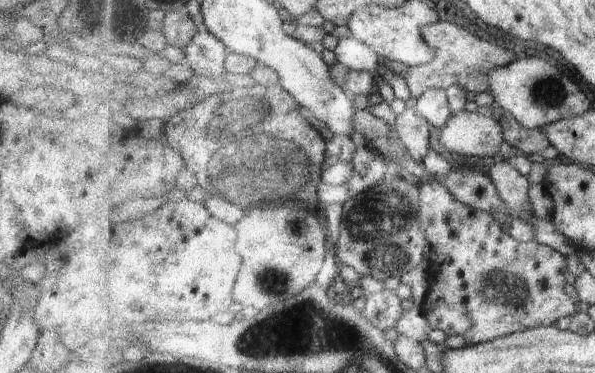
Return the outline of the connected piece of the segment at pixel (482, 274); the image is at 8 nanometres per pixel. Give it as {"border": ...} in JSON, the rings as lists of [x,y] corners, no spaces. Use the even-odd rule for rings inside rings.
{"border":[[[433,178],[427,184],[421,182],[420,186],[422,191],[421,223],[423,223],[422,227],[425,227],[425,235],[429,235],[431,249],[435,249],[435,257],[433,257],[431,269],[426,271],[431,277],[431,291],[429,291],[427,301],[423,307],[428,315],[432,329],[441,329],[448,337],[461,335],[464,345],[481,345],[481,343],[495,341],[495,339],[514,334],[515,332],[522,332],[539,326],[556,326],[559,319],[573,317],[578,312],[575,300],[565,289],[567,279],[569,279],[569,259],[567,259],[566,255],[563,255],[557,249],[553,249],[553,247],[549,247],[549,245],[541,244],[535,239],[527,243],[517,241],[515,237],[511,237],[509,233],[507,234],[503,231],[501,228],[502,224],[491,215],[491,212],[476,210],[469,204],[465,204],[457,199],[448,185],[440,178]]]}

